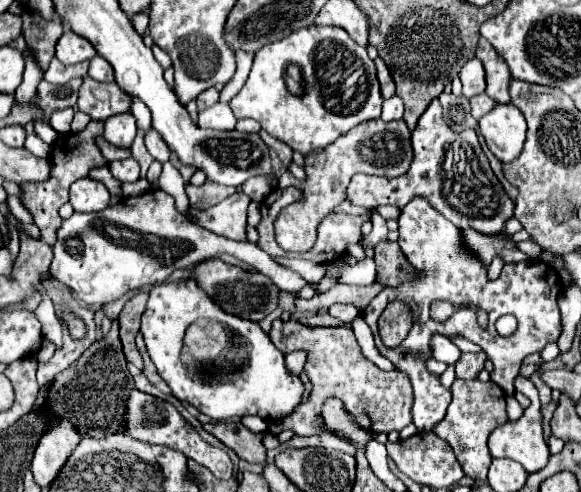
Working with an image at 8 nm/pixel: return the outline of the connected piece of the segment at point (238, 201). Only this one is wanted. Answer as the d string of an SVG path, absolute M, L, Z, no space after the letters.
M236 192L222 200L216 206L206 210L196 210L190 206L186 218L202 228L208 228L216 236L224 236L228 240L246 240L246 208L250 198L244 192Z

